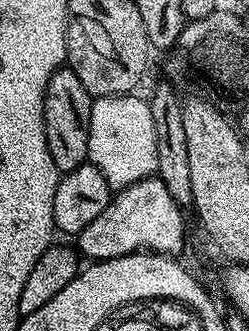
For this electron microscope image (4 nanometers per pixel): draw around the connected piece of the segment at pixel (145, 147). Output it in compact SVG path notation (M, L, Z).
M136 94L125 96L100 96L92 101L91 116L89 118L89 163L94 164L104 174L113 191L135 184L144 179L149 179L157 168L156 133L154 120L147 99L140 99Z

